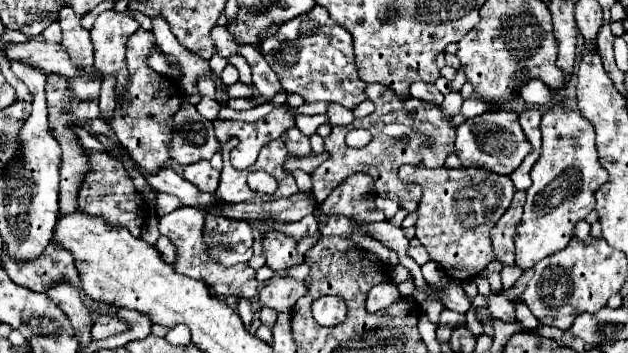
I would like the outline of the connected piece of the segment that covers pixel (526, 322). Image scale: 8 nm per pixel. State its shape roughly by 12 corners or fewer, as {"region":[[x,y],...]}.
{"region":[[515,304],[516,320],[525,329],[540,324],[525,304]]}

